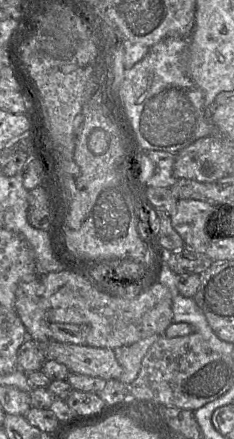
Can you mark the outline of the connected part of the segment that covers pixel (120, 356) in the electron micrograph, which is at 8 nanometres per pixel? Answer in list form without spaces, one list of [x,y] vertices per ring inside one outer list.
[[[151,335],[131,345],[117,347],[113,350],[118,363],[122,367],[122,373],[118,378],[119,381],[130,386],[138,375],[144,355],[159,336]]]

